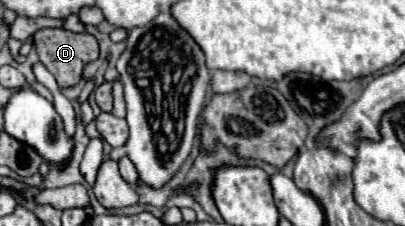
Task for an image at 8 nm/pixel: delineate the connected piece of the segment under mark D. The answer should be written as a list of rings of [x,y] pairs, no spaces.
[[[39,29],[33,35],[39,61],[55,75],[59,87],[75,87],[89,61],[99,57],[97,39],[89,33]]]

